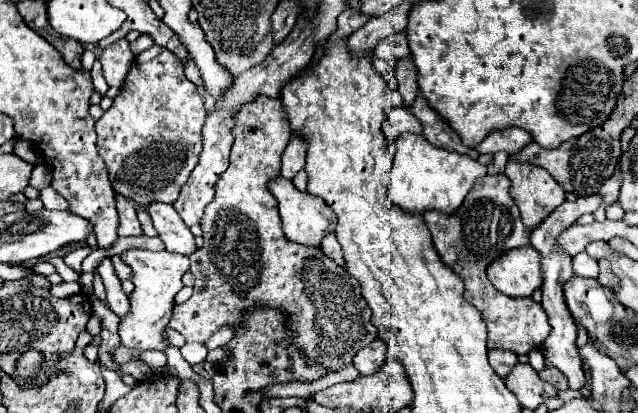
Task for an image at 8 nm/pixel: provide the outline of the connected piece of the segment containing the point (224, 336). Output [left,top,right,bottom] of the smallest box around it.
[206,325,234,351]

